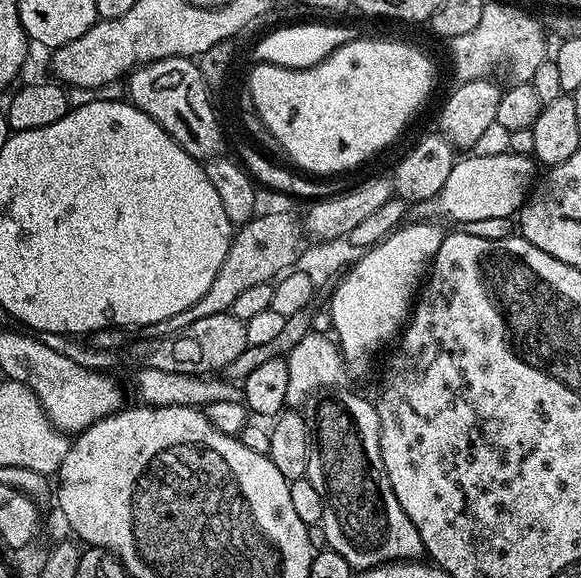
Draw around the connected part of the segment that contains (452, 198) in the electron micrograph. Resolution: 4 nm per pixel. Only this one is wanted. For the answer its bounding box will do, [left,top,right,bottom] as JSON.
[405,151,537,225]

